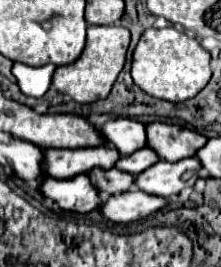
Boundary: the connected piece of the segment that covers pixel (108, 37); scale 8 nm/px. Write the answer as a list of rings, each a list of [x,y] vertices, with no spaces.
[[[88,26],[84,52],[76,62],[56,68],[52,76],[52,86],[56,86],[62,94],[68,94],[72,100],[80,104],[106,98],[124,66],[128,44],[130,44],[130,32],[122,26]]]

